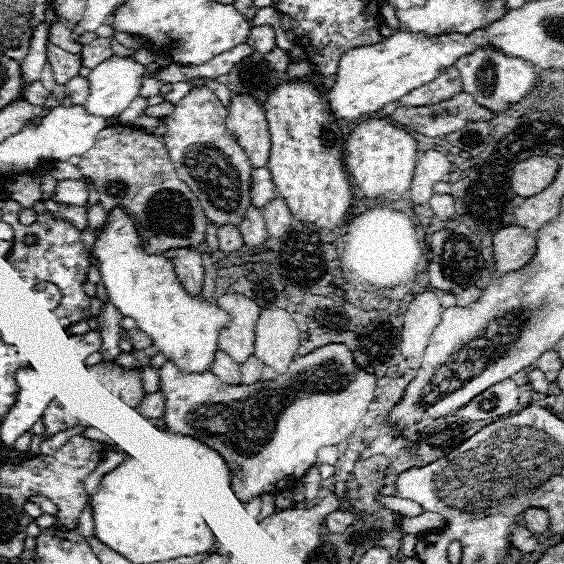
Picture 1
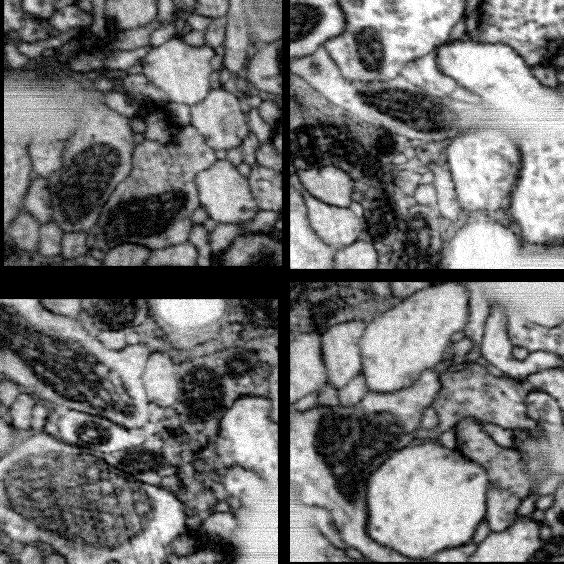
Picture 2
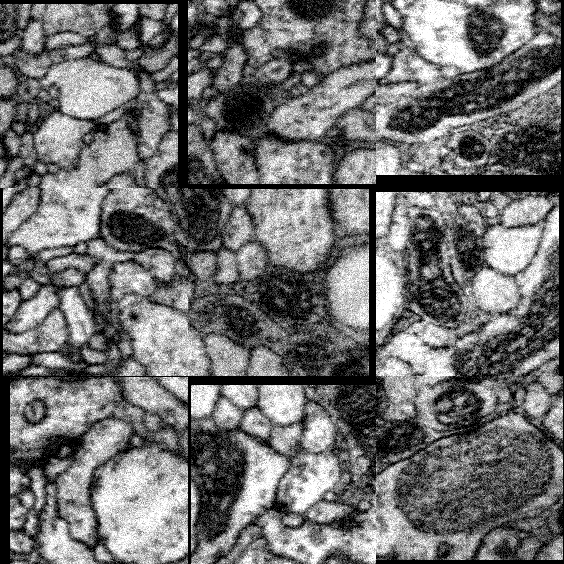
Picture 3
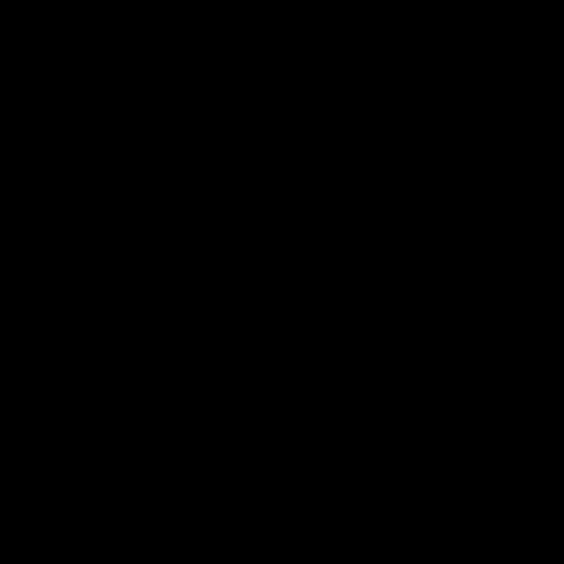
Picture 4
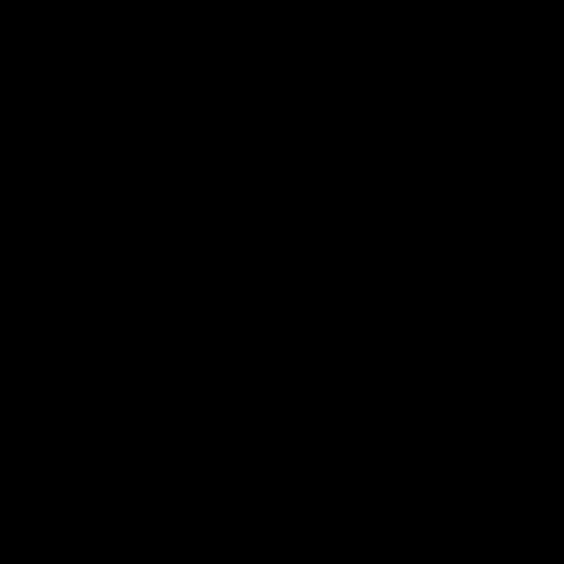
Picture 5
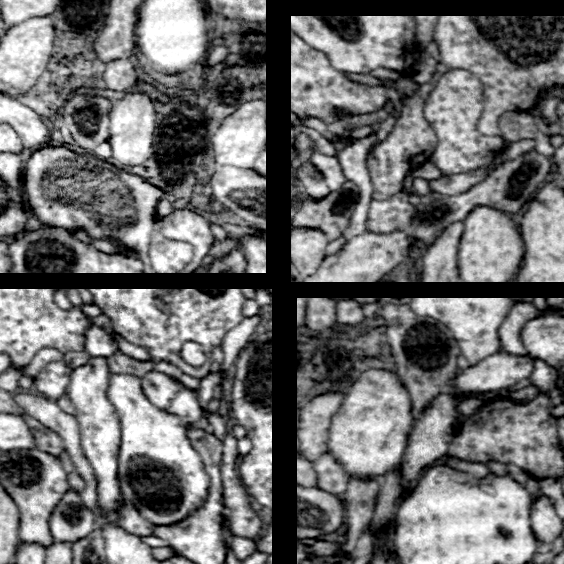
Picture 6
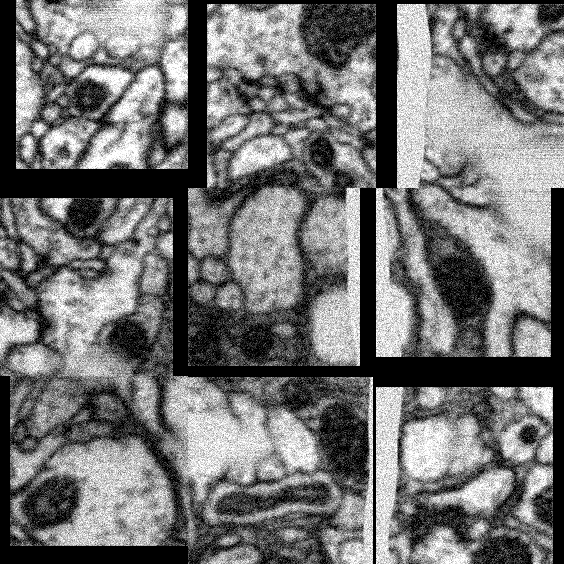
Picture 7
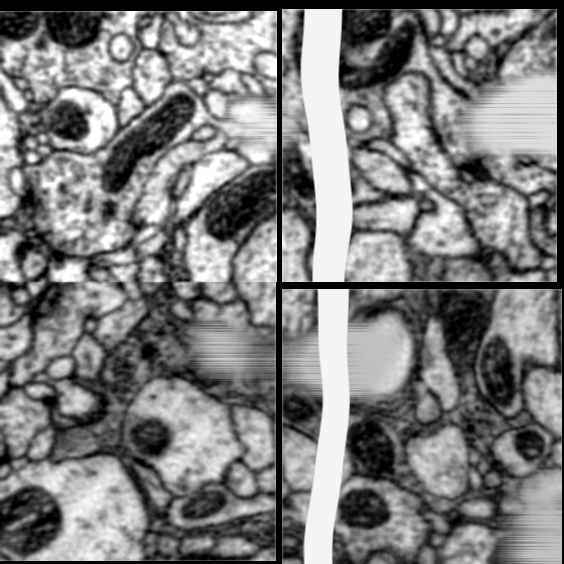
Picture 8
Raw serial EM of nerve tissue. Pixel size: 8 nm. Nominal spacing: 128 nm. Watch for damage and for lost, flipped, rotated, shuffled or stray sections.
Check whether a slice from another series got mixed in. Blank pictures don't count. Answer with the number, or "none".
none

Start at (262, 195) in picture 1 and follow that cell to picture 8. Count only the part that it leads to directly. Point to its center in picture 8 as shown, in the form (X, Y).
(222, 292)

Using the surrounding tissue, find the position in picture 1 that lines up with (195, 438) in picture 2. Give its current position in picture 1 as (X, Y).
(377, 406)

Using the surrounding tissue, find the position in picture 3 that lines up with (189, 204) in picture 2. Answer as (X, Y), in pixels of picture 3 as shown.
(98, 219)

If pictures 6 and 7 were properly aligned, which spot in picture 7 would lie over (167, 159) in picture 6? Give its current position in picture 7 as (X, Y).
(359, 451)

